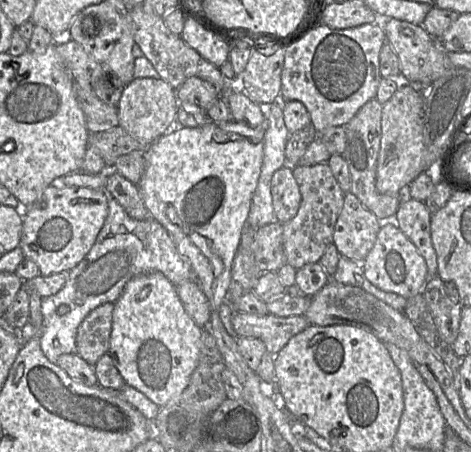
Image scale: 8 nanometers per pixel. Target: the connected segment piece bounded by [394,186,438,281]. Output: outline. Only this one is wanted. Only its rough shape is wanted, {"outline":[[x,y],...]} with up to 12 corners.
{"outline":[[399,194],[394,222],[425,259],[428,281],[438,276],[431,213],[424,202]]}

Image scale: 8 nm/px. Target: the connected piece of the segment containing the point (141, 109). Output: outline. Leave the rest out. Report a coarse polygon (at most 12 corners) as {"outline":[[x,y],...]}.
{"outline":[[134,78],[118,104],[119,125],[147,147],[177,124],[176,90]]}

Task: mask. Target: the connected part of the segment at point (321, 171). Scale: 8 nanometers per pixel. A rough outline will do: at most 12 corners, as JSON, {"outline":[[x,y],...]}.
{"outline":[[327,162],[295,165],[301,204],[283,224],[286,264],[320,262],[345,193]]}

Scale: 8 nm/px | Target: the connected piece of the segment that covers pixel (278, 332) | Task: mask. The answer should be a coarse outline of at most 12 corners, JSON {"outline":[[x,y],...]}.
{"outline":[[235,310],[237,337],[260,339],[271,355],[310,326],[304,315]]}

